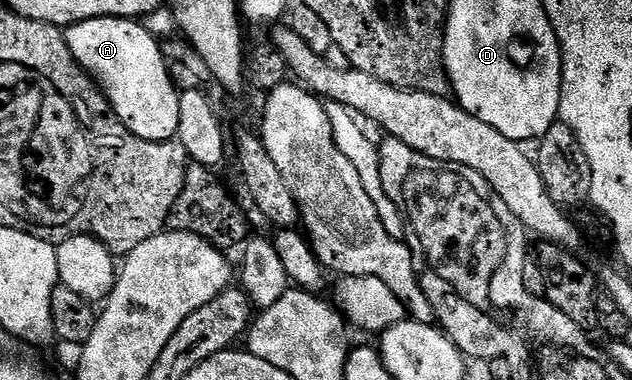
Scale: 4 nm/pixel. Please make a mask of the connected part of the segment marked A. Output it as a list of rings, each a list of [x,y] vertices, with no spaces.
[[[101,16],[95,20],[81,20],[79,24],[71,24],[65,29],[65,34],[68,50],[72,50],[78,65],[94,79],[120,122],[124,122],[132,134],[145,140],[173,140],[177,137],[180,126],[180,92],[169,77],[167,57],[162,57],[162,48],[158,45],[161,43],[152,34],[148,34],[145,23],[134,18]]]

